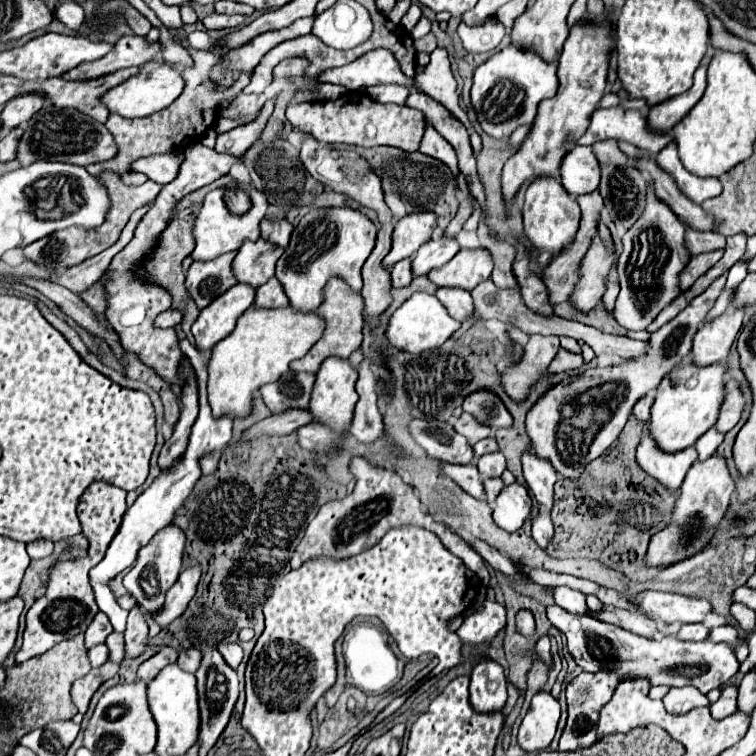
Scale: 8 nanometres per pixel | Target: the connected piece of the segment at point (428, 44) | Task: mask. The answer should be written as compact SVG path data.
M427 33L425 37L421 37L421 39L417 39L417 41L415 41L415 49L417 49L417 51L431 53L435 47L437 47L437 39L435 39L435 35L433 35L433 33Z

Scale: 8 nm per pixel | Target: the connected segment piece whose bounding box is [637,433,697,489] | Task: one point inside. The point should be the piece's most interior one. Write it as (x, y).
(670, 469)

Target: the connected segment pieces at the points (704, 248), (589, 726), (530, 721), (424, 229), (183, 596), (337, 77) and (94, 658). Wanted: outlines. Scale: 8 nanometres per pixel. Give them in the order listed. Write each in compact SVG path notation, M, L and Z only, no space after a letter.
M687 229L685 245L693 255L711 253L717 249L725 249L725 237L719 233L697 233L693 229Z
M583 671L577 675L573 681L567 683L567 725L563 729L563 735L559 739L559 751L575 751L575 749L585 749L597 741L595 725L599 723L599 709L603 709L605 701L611 701L615 689L619 683L629 681L635 677L619 677L619 673L607 673L607 671L597 671L597 673L587 673Z
M539 691L523 723L519 727L519 745L525 751L543 751L555 737L555 729L559 723L559 703L551 693Z
M409 213L395 223L393 229L393 247L389 255L383 259L385 267L393 267L397 261L415 255L415 251L431 239L433 229L437 227L437 219L433 213Z
M199 565L181 571L177 583L167 591L167 599L165 599L163 609L153 615L153 619L155 619L161 627L169 625L173 619L177 619L177 617L187 609L187 603L189 603L189 601L193 599L193 595L195 595L195 587L197 587L197 583L199 583L199 577L201 577Z
M387 49L369 51L367 55L359 57L357 61L339 67L339 69L327 69L319 81L323 83L337 83L343 85L349 91L357 91L361 87L379 85L379 83L399 83L409 89L413 89L413 79L407 79L395 57Z
M105 643L95 645L93 649L89 649L89 661L91 661L91 667L103 665L107 659L109 659L109 649L107 649Z

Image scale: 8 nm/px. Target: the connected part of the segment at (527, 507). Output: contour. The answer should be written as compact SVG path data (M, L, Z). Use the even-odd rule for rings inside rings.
M513 483L505 485L495 499L493 519L507 533L517 531L531 513L531 497L527 487Z

